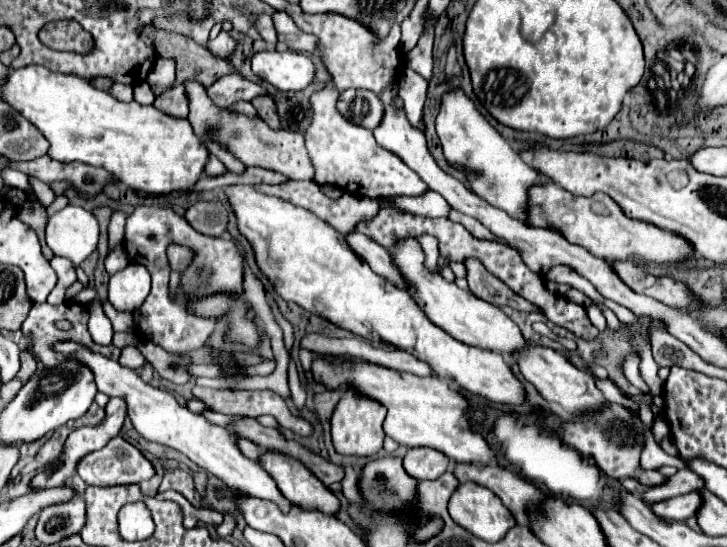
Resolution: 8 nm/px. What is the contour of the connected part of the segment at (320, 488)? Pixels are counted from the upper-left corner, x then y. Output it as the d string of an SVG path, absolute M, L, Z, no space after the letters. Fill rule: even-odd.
M266 450L264 460L260 460L264 470L276 480L280 492L300 508L318 508L320 512L328 512L328 516L336 516L340 510L340 500L332 494L312 472L302 466L298 460L292 460L284 454Z

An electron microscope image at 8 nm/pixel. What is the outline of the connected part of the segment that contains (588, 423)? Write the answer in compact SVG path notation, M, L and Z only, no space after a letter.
M608 404L608 408L604 408L604 412L596 412L594 416L582 416L576 418L572 422L568 422L564 426L564 442L570 444L574 450L578 450L582 456L590 458L604 474L612 476L612 478L638 478L640 484L648 484L648 486L656 486L664 482L664 476L656 470L648 470L642 472L638 466L638 458L642 452L642 430L646 426L642 424L642 420L634 420L628 412L626 406L622 404Z

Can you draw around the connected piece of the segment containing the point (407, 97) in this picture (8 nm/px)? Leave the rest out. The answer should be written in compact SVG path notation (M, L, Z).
M406 68L406 72L400 78L400 92L398 94L404 100L404 110L406 110L408 122L416 128L420 128L420 122L422 122L426 88L428 88L428 82L420 74L416 74L414 70Z

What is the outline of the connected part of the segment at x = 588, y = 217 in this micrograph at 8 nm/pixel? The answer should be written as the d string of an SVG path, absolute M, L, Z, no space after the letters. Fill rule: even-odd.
M558 184L536 186L530 190L530 204L528 204L528 220L534 228L556 228L562 236L586 248L594 256L600 256L608 262L632 262L632 264L682 264L696 260L696 252L684 236L676 236L674 232L662 230L650 222L628 218L620 206L608 198L606 194L594 194L590 198L580 198L568 194L568 190L560 188Z

